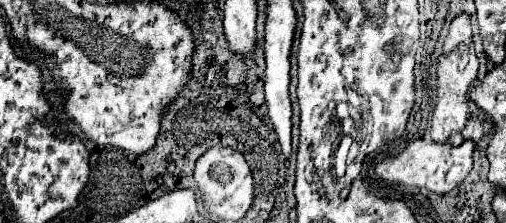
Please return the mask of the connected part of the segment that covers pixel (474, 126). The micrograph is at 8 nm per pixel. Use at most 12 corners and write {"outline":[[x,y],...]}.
{"outline":[[470,118],[464,138],[478,144],[484,136],[482,120]]}

